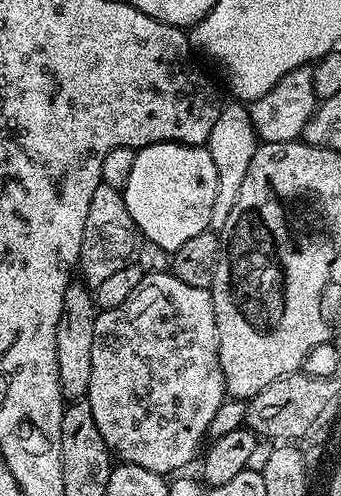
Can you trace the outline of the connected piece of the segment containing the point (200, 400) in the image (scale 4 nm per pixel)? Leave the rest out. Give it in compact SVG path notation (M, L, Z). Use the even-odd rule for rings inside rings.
M170 270L150 271L144 274L141 285L117 305L117 309L99 311L93 325L93 374L89 376L89 389L85 396L89 409L93 409L93 421L97 421L97 429L101 429L101 437L105 437L105 445L111 450L116 460L133 465L141 465L141 469L149 469L153 473L164 477L170 476L170 471L179 471L195 454L200 454L205 443L205 436L209 429L209 421L221 409L224 399L228 398L225 377L221 373L219 364L219 346L217 345L217 321L213 317L213 301L211 292L206 287L185 285Z

